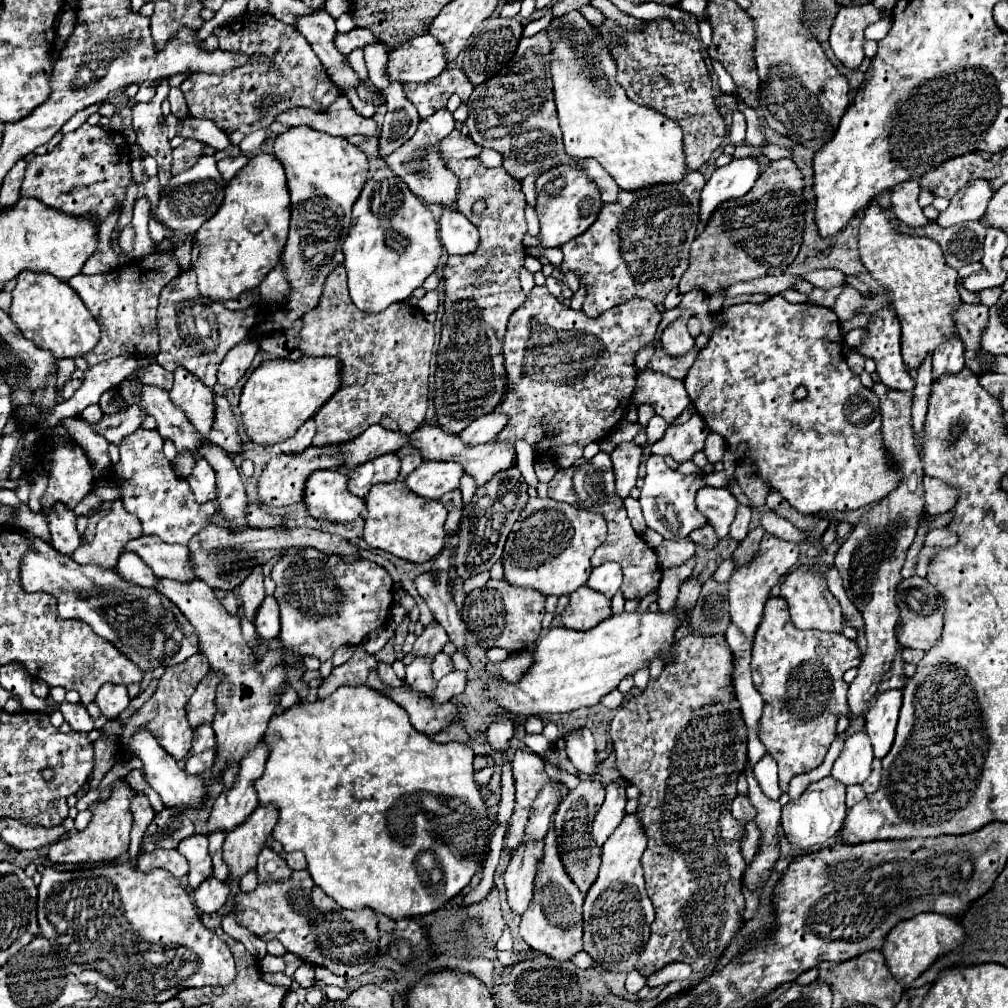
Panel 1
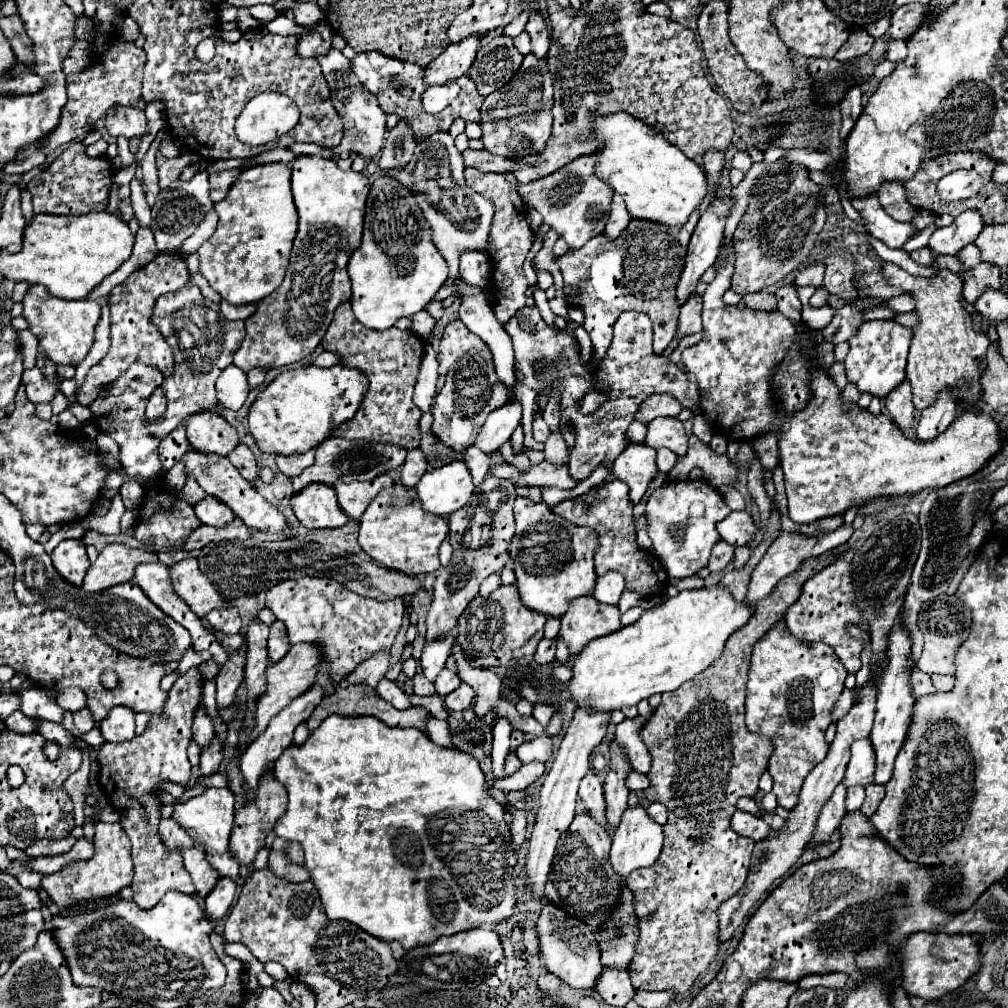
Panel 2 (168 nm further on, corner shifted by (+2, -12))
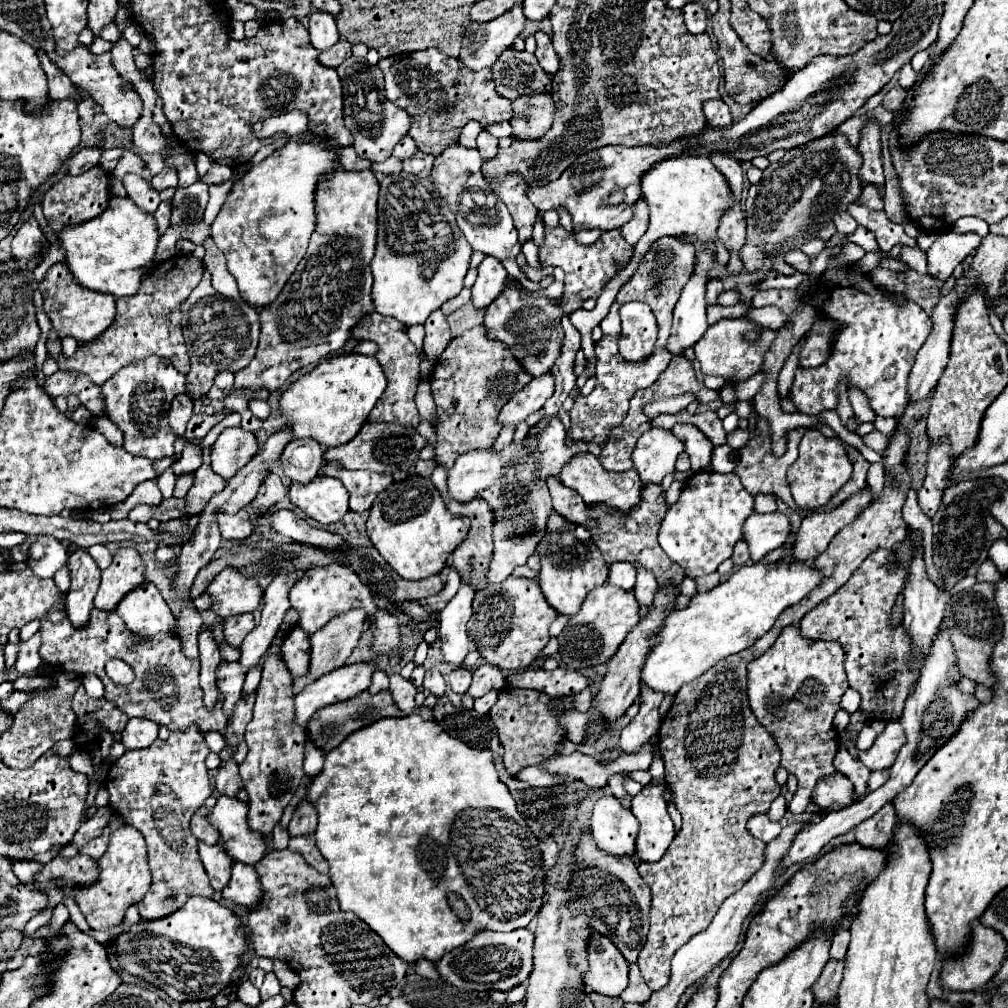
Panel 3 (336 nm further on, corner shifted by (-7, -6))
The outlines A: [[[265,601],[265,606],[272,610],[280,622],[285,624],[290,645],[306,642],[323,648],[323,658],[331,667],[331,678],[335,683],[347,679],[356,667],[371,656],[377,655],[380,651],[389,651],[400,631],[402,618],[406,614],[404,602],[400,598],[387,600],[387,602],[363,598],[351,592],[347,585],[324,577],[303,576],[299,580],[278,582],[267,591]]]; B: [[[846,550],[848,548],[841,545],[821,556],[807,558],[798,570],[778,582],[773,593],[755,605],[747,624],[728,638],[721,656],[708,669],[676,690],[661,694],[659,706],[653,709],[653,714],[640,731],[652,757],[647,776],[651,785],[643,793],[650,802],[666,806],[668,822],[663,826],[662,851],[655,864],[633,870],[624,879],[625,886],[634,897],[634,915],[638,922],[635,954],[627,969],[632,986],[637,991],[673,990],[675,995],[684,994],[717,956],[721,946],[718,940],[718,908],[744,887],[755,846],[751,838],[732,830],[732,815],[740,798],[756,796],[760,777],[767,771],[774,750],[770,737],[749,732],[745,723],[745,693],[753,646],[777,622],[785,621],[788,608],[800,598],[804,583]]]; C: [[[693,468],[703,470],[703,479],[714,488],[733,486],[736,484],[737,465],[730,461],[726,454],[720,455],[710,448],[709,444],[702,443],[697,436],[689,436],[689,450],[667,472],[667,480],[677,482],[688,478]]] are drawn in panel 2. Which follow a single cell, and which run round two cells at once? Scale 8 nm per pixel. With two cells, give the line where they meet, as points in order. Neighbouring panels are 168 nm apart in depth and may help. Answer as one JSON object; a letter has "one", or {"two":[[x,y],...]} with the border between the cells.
{"A":"one","B":"one","C":"one"}

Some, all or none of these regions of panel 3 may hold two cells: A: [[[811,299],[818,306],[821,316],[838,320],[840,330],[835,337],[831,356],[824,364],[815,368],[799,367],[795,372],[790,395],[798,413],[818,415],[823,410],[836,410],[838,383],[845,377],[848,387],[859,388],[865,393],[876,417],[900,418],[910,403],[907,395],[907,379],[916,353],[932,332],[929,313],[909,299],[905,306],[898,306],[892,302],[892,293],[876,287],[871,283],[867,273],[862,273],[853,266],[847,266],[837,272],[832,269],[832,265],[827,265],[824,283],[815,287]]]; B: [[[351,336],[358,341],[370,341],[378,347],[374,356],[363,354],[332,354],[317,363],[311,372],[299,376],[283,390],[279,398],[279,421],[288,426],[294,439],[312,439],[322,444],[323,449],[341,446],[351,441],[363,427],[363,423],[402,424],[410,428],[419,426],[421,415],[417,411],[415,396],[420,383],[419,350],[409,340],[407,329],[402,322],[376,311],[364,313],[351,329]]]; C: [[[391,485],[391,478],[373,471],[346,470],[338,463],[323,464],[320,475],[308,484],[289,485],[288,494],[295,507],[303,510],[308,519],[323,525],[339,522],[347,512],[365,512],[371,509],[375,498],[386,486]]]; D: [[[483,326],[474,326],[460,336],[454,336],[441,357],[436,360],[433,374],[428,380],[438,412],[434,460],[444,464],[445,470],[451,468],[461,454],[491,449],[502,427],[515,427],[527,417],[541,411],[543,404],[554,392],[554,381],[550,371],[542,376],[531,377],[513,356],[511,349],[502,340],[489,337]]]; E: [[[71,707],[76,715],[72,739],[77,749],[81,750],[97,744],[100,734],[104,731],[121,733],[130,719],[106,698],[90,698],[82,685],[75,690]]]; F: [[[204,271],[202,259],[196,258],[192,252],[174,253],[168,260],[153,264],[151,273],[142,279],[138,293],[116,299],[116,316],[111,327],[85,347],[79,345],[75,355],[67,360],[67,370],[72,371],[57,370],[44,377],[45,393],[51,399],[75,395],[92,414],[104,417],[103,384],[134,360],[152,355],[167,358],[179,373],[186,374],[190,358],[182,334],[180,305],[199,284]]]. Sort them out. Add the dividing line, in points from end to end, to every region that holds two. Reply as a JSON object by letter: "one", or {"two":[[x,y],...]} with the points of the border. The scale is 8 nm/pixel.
{"A":"one","B":{"two":[[374,355],[384,374],[386,385],[366,417],[366,422]]},"C":{"two":[[321,472],[336,478],[348,491],[348,508],[350,510]]},"D":{"two":[[532,377],[499,409],[495,422],[501,427]]},"E":"one","F":{"two":[[72,371],[81,372],[93,383],[101,387]]}}

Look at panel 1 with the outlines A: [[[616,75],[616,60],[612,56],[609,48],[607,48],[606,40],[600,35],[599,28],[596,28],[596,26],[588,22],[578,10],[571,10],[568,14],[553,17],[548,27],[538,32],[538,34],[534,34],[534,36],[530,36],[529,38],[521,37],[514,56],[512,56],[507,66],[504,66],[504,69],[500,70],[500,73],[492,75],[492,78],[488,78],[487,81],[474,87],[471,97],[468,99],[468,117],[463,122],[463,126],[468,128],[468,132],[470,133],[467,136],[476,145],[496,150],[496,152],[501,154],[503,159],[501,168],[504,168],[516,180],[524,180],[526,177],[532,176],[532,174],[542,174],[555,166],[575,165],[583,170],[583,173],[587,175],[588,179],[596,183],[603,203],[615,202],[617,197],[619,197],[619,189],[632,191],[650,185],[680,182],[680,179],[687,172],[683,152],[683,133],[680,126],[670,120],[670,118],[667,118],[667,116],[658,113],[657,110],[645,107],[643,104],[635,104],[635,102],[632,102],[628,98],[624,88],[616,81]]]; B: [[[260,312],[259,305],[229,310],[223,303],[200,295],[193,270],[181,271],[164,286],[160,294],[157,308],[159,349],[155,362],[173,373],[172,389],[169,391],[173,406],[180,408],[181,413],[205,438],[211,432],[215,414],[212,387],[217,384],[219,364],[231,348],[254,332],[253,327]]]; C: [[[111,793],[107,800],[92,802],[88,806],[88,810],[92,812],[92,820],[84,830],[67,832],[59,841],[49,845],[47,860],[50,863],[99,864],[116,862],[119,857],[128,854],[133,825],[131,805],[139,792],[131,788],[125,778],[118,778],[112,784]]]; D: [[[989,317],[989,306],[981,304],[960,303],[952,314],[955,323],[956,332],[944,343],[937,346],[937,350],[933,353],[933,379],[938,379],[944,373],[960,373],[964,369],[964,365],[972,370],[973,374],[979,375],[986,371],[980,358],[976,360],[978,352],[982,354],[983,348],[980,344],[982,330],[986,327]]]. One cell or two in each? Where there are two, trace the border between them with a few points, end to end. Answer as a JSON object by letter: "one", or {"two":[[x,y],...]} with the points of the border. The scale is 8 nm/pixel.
{"A":{"two":[[545,30],[550,43],[549,70],[563,148],[573,158],[593,157],[619,188]]},"B":{"two":[[172,372],[179,366],[184,367],[203,383],[211,387]]},"C":"one","D":{"two":[[956,332],[959,334],[964,346],[965,364]]}}

